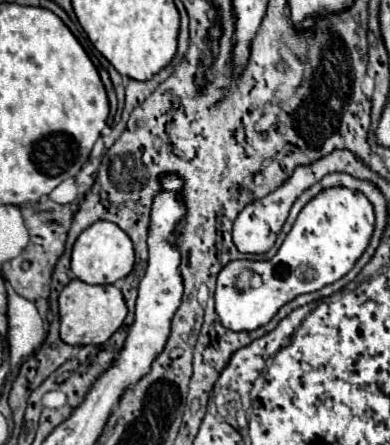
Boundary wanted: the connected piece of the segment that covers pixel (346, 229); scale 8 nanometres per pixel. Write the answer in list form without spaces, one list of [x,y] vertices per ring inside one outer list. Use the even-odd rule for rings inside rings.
[[[345,186],[321,190],[303,206],[279,252],[269,262],[235,260],[221,270],[215,290],[215,310],[221,324],[237,332],[253,330],[267,324],[295,296],[321,290],[343,278],[369,246],[373,228],[373,204],[363,192]],[[253,276],[259,276],[261,284],[253,284]]]

